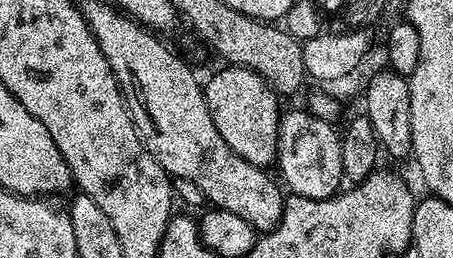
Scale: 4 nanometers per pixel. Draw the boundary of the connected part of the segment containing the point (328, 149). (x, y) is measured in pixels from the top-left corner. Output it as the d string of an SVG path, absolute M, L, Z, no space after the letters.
M307 108L292 110L280 119L278 144L276 145L276 162L280 166L279 177L284 177L283 185L289 191L303 198L333 197L344 182L342 172L342 148L340 147L339 129L331 122L314 116Z

